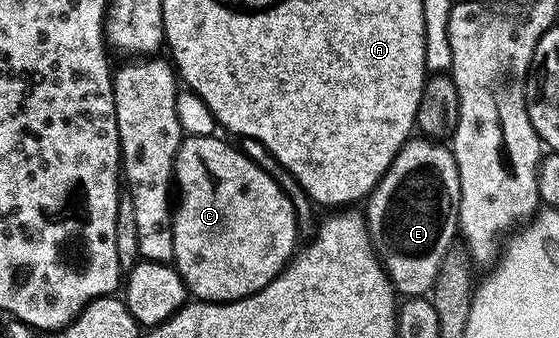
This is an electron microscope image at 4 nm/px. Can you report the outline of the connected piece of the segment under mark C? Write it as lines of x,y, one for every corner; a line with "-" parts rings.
193,134
182,137
181,147
177,150
177,161
173,164
175,175
175,186
181,189
181,199
176,199
173,210
173,239
175,240
175,252
173,253
172,265
176,266
181,279
185,281
185,289
194,299
202,302
234,302
240,298
251,296
259,292
271,280
275,280
277,275
289,265
298,249
297,242
297,210
293,207
293,202
289,199
289,194
264,170
261,166
256,166
247,155
241,150
236,150
229,142
224,142
221,138
216,138
213,134

